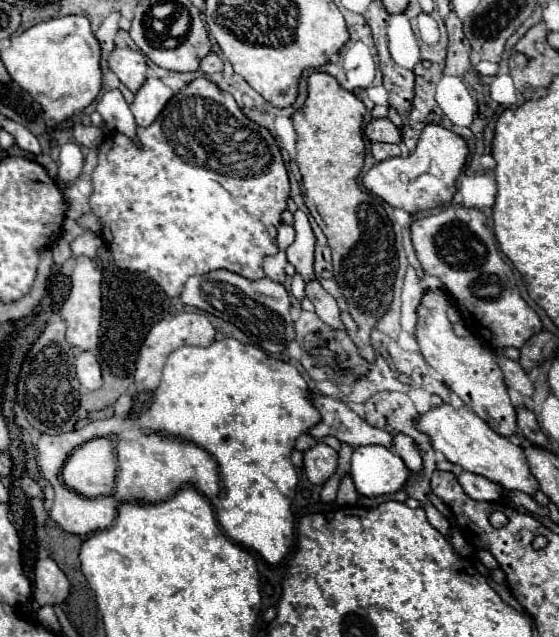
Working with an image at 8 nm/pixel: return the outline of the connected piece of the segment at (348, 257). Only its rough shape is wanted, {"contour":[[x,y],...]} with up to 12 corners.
{"contour":[[323,72],[293,114],[303,198],[361,356],[389,310],[395,234],[357,186],[365,104]]}

